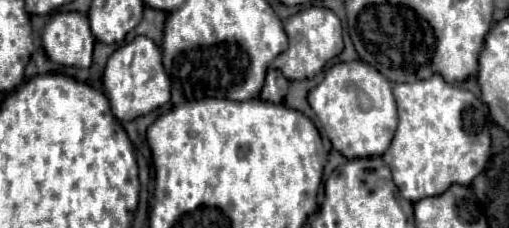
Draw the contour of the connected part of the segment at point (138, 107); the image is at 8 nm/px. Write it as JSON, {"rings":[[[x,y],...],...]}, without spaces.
{"rings":[[[136,36],[132,42],[120,46],[110,56],[102,82],[112,106],[112,114],[120,122],[144,116],[170,100],[170,78],[162,66],[162,52],[148,36]]]}

